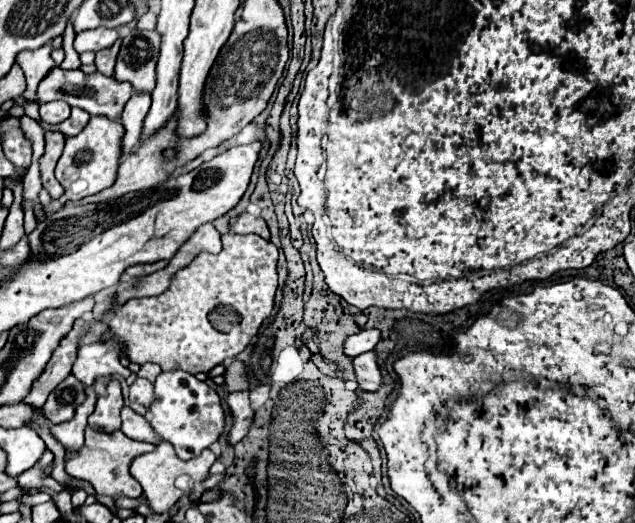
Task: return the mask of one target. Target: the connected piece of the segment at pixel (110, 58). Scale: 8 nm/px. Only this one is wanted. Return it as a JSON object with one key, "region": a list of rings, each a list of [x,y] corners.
{"region":[[[116,41],[112,47],[108,49],[102,49],[96,53],[96,69],[106,75],[106,77],[112,77],[114,73],[114,65],[116,65],[116,57],[118,57],[118,49],[120,49],[120,41]]]}

